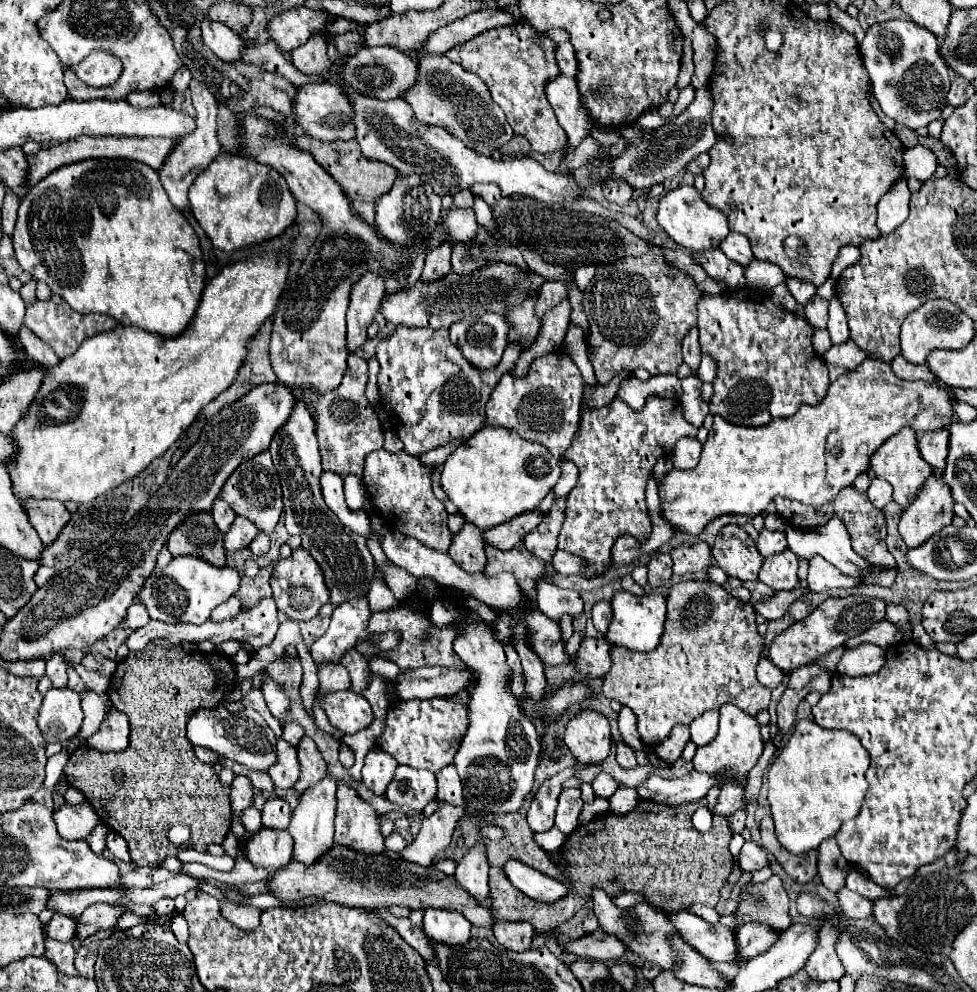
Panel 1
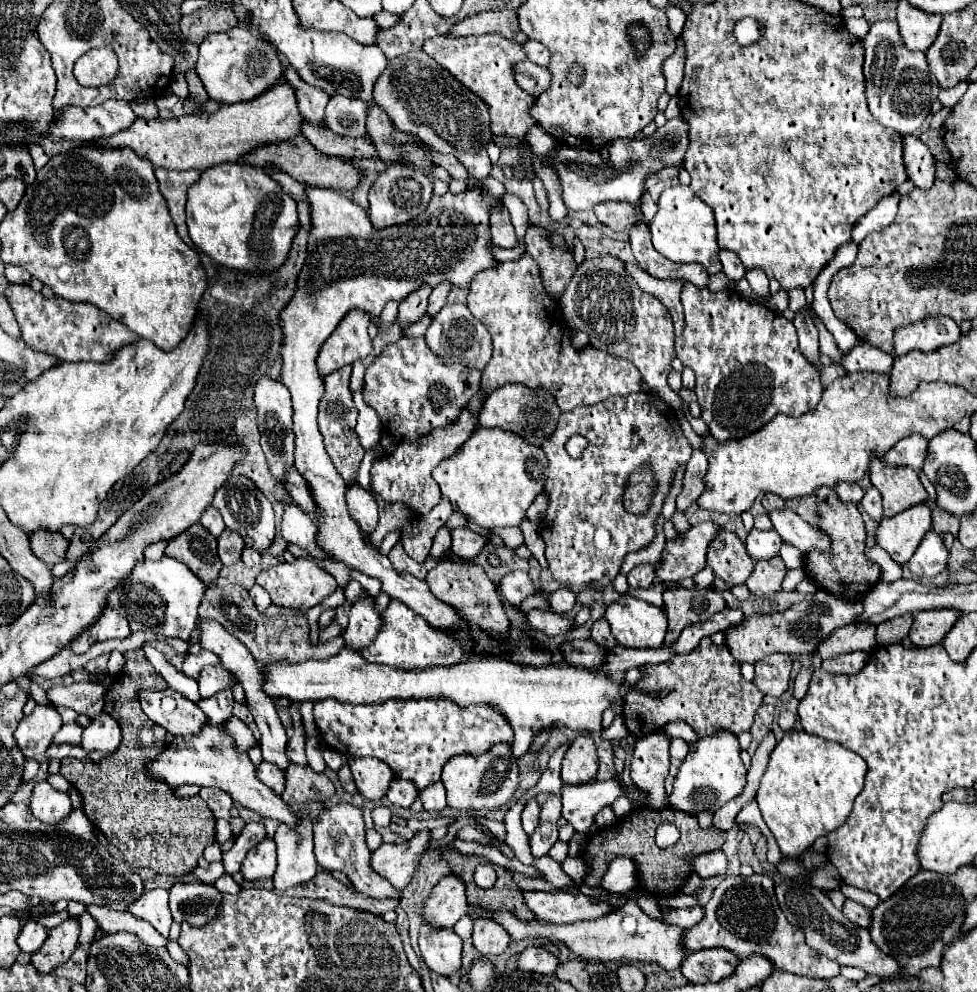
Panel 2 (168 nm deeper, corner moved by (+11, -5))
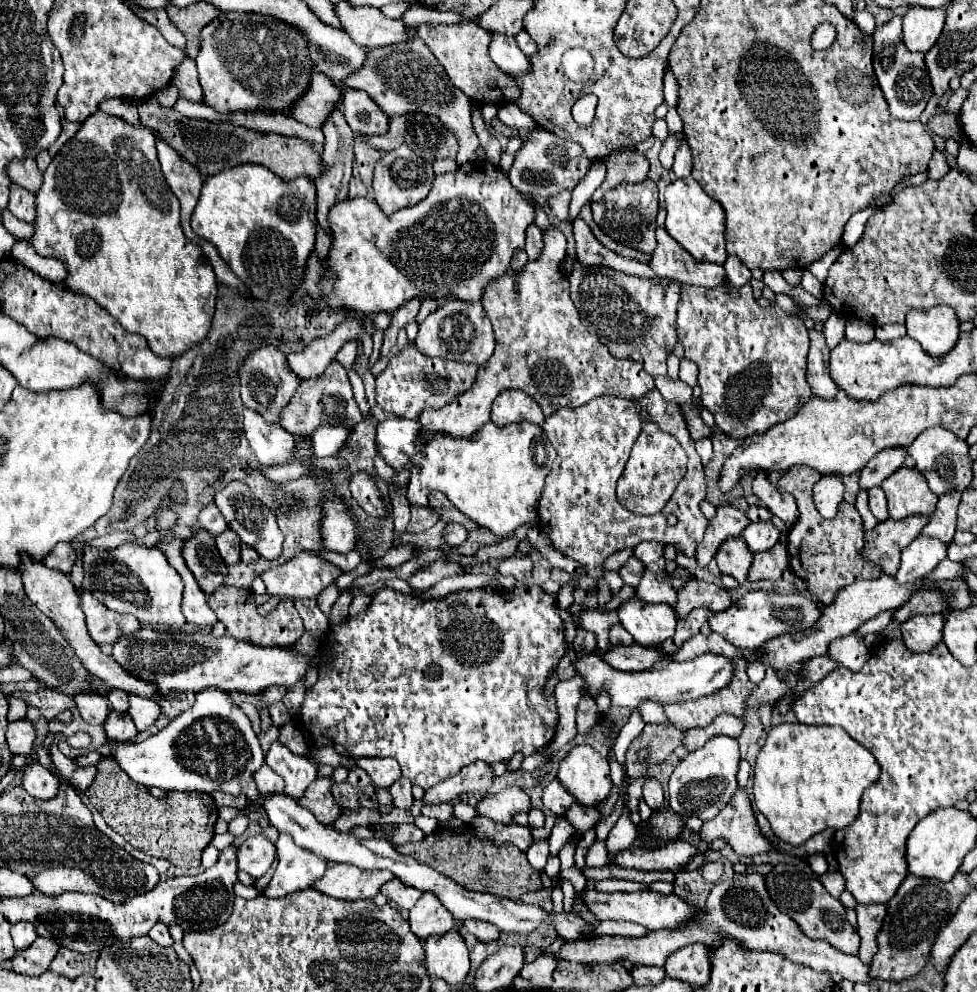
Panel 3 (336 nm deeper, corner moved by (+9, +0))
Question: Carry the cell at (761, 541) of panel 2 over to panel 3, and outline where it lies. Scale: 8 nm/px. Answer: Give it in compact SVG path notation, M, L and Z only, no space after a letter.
M752 522L752 524L746 526L742 536L744 536L744 540L746 540L746 544L752 552L770 550L780 538L780 534L778 534L778 530L774 528L772 522L758 522L758 524Z

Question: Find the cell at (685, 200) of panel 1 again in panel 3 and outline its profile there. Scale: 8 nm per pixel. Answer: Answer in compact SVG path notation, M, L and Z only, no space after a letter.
M678 178L666 188L666 230L668 234L682 244L696 260L700 262L712 262L712 264L724 264L728 254L726 254L726 214L722 206L708 196L702 186L692 178Z

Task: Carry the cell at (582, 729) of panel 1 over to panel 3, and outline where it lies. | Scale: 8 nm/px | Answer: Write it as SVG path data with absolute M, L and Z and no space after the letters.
M590 746L570 750L560 762L558 780L578 804L590 808L600 806L612 792L608 760Z

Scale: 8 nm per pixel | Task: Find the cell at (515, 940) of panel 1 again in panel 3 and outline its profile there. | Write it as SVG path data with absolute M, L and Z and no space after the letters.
M466 920L464 922L464 926L466 926L466 930L470 932L470 934L474 934L480 942L494 942L494 940L498 940L498 928L494 926L494 924L490 924L490 922L478 922L478 920Z

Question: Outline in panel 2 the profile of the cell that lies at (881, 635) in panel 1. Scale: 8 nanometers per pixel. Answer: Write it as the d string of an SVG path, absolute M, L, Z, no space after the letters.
M904 615L904 617L890 619L888 623L880 623L880 627L876 627L876 641L878 641L878 645L900 643L908 635L912 621L914 621L912 615Z

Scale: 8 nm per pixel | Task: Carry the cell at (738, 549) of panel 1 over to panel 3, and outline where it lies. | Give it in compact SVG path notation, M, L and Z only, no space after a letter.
M742 536L738 538L728 538L718 552L716 552L716 562L722 574L728 574L736 578L738 582L744 582L752 564L752 552L748 550L746 542Z

